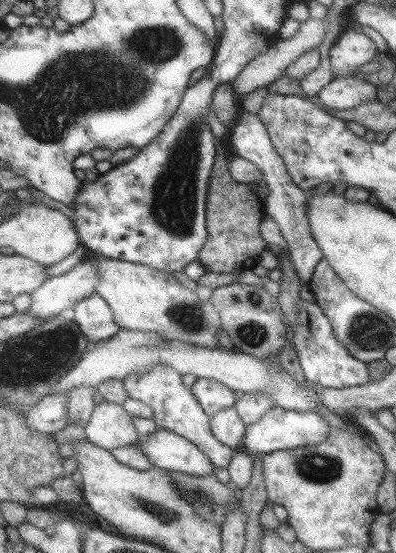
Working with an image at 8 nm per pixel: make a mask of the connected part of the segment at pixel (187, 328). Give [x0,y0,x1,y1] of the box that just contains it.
[86,252,221,348]

